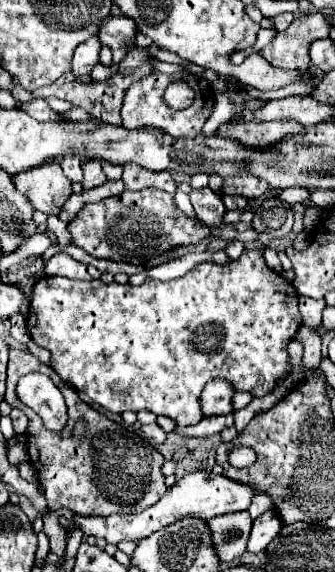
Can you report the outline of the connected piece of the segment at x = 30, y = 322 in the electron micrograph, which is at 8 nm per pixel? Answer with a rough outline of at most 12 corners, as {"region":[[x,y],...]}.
{"region":[[263,250],[171,282],[43,276],[31,340],[109,412],[201,420],[289,372]]}

